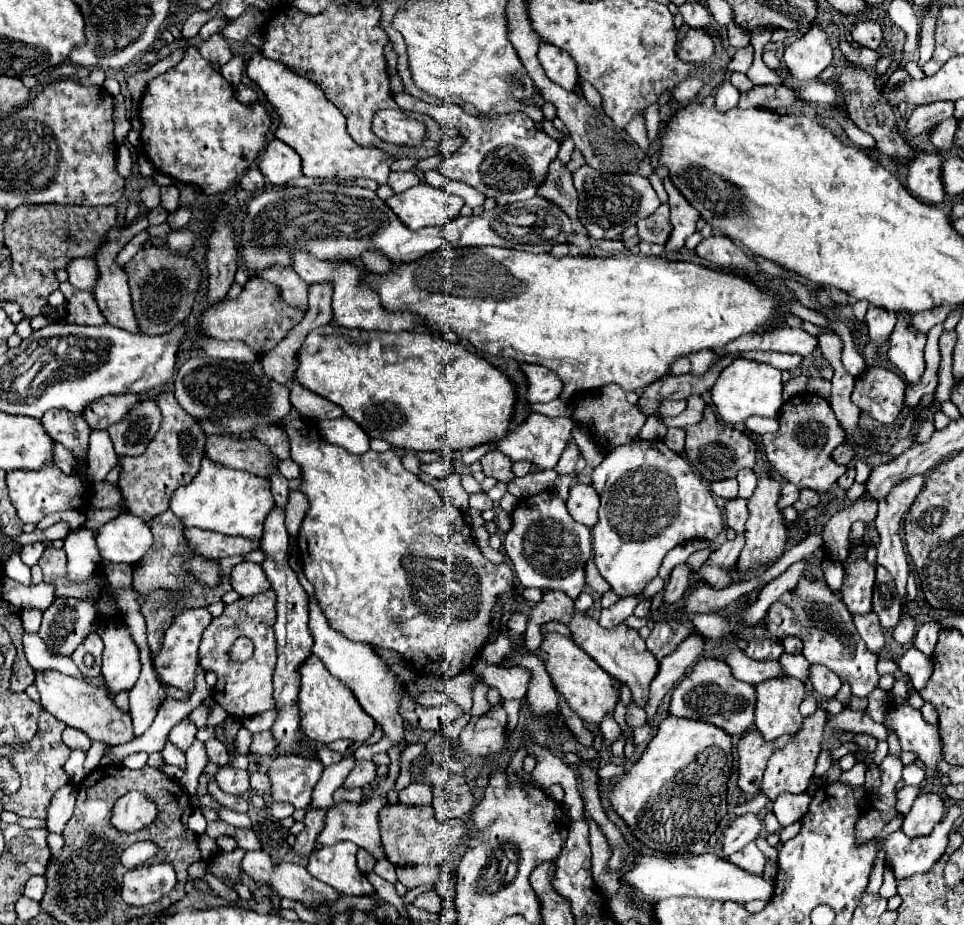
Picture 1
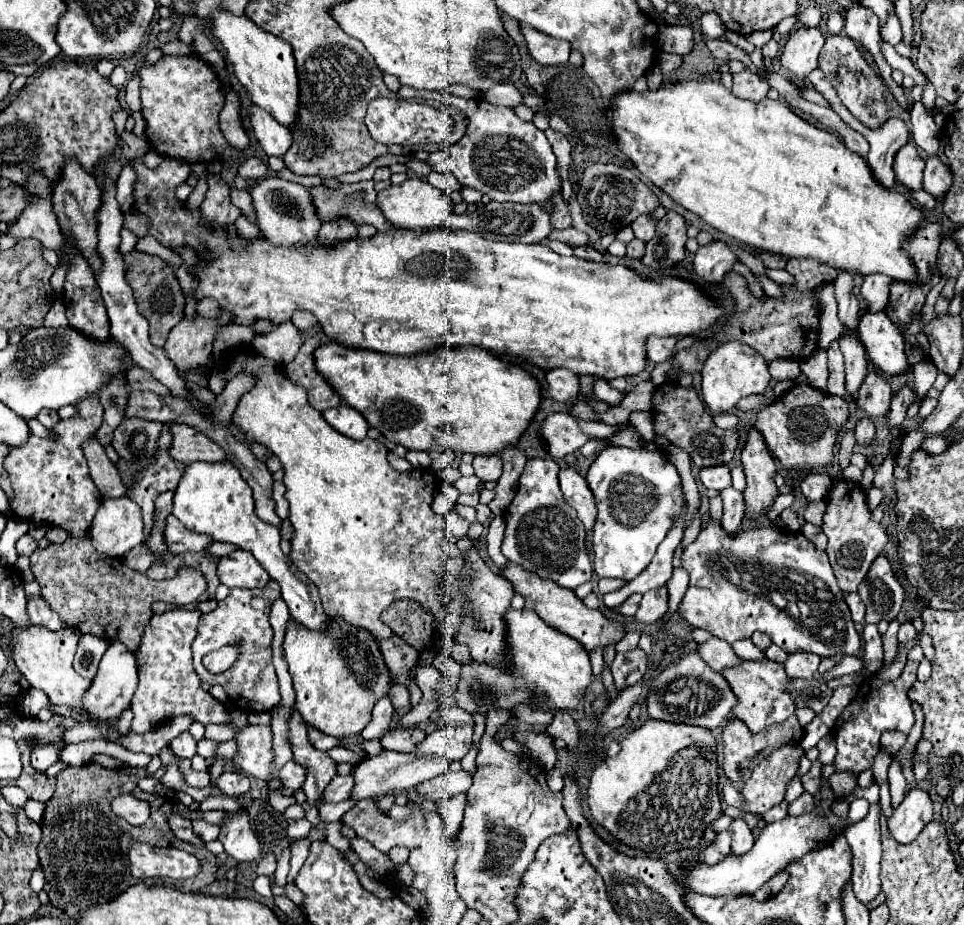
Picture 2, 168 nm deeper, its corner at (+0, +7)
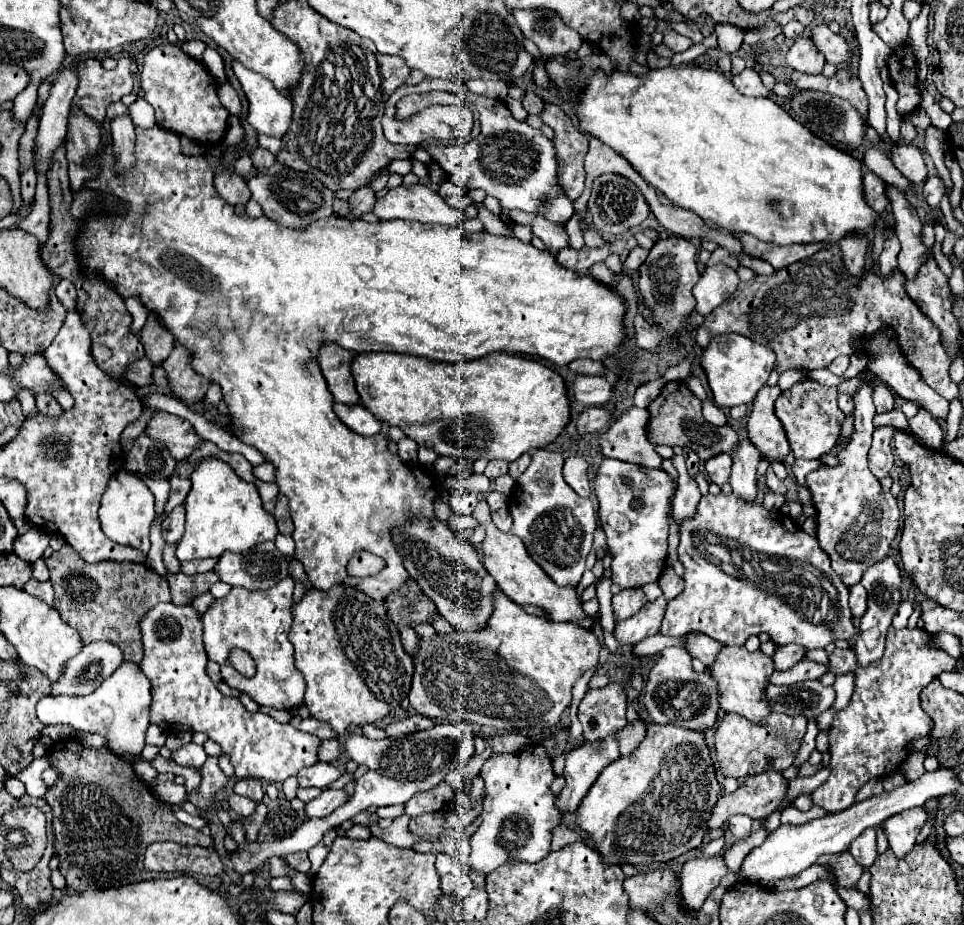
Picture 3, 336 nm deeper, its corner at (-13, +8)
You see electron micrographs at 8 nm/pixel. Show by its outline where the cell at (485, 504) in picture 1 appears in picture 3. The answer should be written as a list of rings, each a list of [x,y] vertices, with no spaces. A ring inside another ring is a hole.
[[[481,499],[473,511],[473,517],[477,519],[477,523],[481,527],[485,527],[485,539],[481,543],[481,563],[487,569],[487,573],[495,579],[497,587],[515,603],[525,605],[537,605],[547,613],[547,619],[551,621],[577,621],[587,617],[581,609],[581,603],[575,595],[575,587],[559,587],[551,581],[551,577],[547,577],[543,573],[543,569],[529,557],[523,541],[519,541],[519,537],[511,535],[511,533],[503,533],[499,531],[493,523],[491,523],[491,515],[489,515],[489,507],[487,503]]]

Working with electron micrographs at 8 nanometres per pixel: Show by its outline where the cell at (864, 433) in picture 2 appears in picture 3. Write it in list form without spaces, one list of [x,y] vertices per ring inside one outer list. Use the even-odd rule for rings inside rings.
[[[893,409],[885,415],[875,415],[875,427],[883,427],[883,425],[893,425],[901,431],[907,431],[909,429],[909,423],[907,423],[907,417],[903,415],[901,409]]]

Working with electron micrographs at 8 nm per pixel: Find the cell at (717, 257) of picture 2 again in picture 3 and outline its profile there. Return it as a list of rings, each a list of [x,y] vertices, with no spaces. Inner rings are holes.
[[[715,265],[707,267],[699,279],[699,283],[693,287],[693,297],[697,301],[695,311],[699,315],[709,315],[715,307],[719,307],[727,297],[737,289],[739,277],[735,269],[727,265]]]

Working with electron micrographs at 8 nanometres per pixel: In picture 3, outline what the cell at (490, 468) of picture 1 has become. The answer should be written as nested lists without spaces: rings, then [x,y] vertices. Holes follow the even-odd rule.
[[[489,461],[489,465],[487,465],[487,469],[485,469],[485,477],[489,477],[489,479],[495,479],[495,477],[499,477],[499,475],[505,475],[507,473],[507,461]]]

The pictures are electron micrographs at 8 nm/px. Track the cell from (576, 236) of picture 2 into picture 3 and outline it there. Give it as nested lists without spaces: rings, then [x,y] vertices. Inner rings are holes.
[[[535,215],[531,221],[531,231],[547,245],[547,249],[551,249],[551,253],[557,253],[569,245],[569,235],[565,233],[565,227],[561,223],[549,223]]]

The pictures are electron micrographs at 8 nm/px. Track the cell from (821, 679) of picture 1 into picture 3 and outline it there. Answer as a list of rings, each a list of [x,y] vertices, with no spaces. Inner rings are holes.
[[[791,643],[791,645],[779,645],[775,649],[775,655],[771,657],[771,661],[775,661],[775,669],[777,671],[787,671],[791,669],[797,661],[801,661],[805,655],[805,649]]]

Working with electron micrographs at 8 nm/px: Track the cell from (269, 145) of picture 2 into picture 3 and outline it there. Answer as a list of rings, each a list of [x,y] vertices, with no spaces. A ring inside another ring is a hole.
[[[233,59],[233,71],[239,79],[247,103],[247,123],[265,135],[283,137],[287,127],[291,125],[291,99],[275,89],[267,77],[243,67],[239,61]]]

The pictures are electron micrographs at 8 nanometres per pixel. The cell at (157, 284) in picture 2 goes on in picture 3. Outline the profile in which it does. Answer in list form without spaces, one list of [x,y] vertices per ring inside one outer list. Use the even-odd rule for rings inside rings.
[[[149,313],[147,317],[147,323],[143,327],[143,331],[139,333],[139,339],[145,347],[145,357],[153,363],[153,365],[159,365],[163,363],[173,347],[175,347],[175,339],[171,333],[167,333],[167,329],[163,325],[159,325],[159,321],[155,321],[155,315]]]

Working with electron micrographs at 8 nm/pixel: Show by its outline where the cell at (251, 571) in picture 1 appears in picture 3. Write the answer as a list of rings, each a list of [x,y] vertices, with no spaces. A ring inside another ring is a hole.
[[[273,541],[259,543],[247,553],[223,553],[213,569],[227,585],[245,587],[249,591],[269,589],[289,575],[285,555],[277,551]]]

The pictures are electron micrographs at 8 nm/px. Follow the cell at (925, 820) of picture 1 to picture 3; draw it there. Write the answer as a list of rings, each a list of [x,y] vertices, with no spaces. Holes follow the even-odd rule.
[[[921,807],[907,809],[903,813],[897,813],[895,817],[889,817],[887,821],[883,821],[887,843],[895,857],[905,857],[913,849],[915,839],[919,835],[921,827],[925,825],[925,821],[927,821],[927,815]]]

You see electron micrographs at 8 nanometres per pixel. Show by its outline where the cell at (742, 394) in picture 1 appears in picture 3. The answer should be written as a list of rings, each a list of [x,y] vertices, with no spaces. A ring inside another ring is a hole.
[[[737,333],[713,337],[701,355],[701,367],[705,369],[713,399],[723,409],[731,409],[733,405],[751,403],[755,399],[757,391],[767,383],[773,361],[775,361],[775,353],[771,349],[767,349],[765,345],[759,345],[743,335],[737,335]]]

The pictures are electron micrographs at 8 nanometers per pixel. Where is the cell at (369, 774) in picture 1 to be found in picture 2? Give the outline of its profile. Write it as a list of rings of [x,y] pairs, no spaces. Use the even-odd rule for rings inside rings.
[[[352,772],[346,774],[346,776],[338,774],[330,782],[330,786],[326,788],[324,800],[326,802],[340,802],[340,800],[344,800],[344,798],[350,796],[350,790],[354,790],[354,776],[352,776]]]

